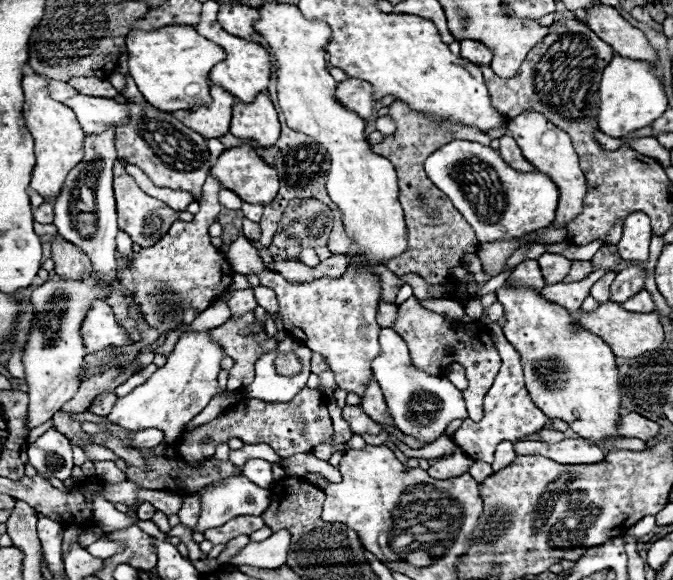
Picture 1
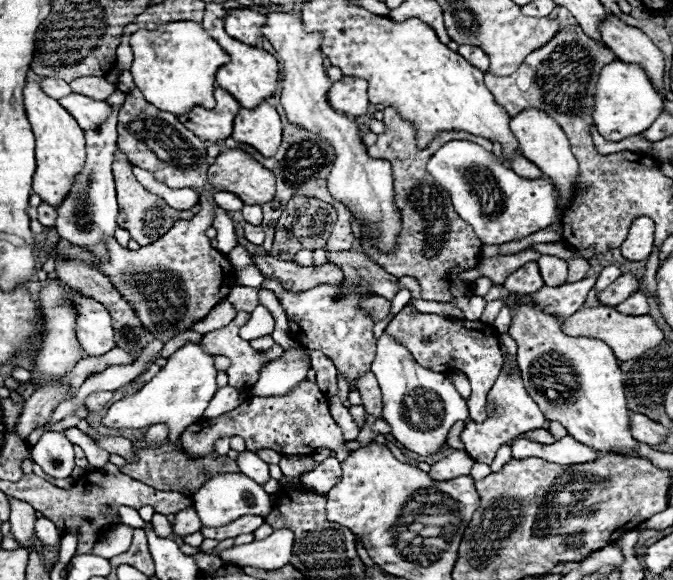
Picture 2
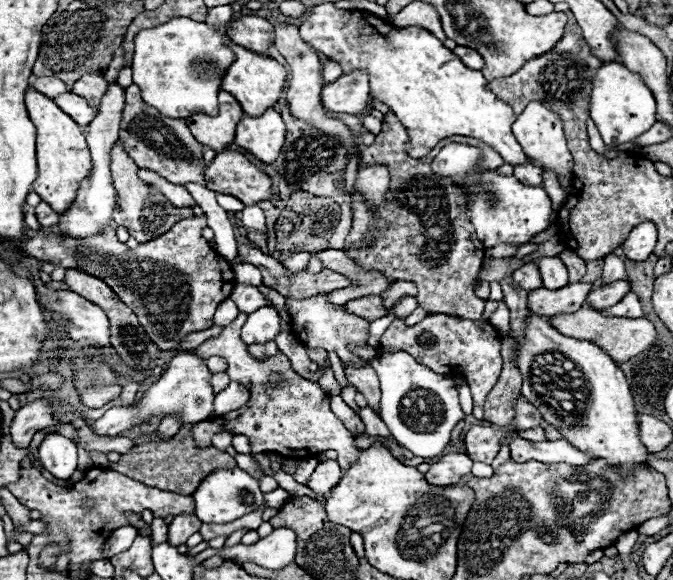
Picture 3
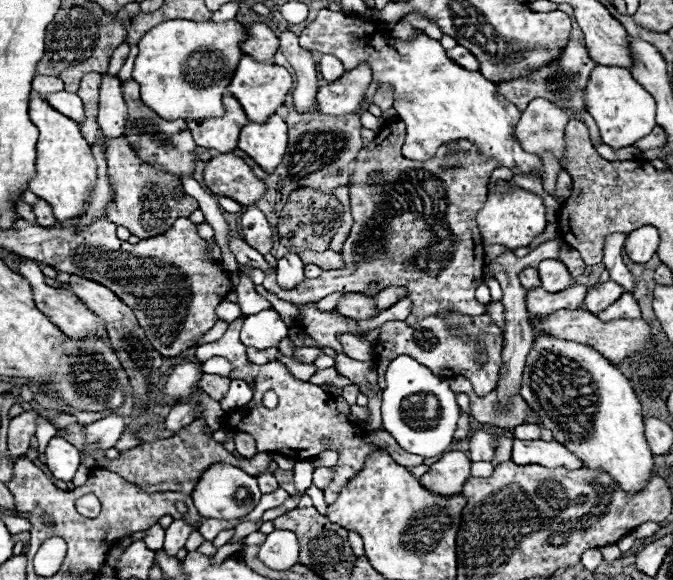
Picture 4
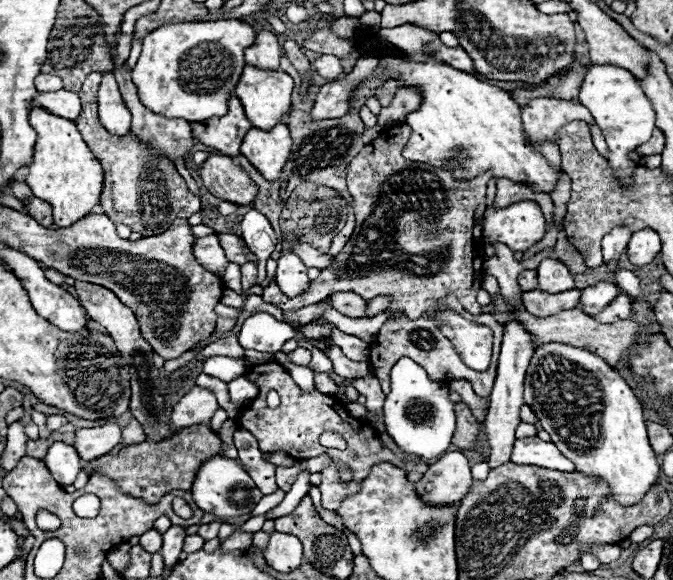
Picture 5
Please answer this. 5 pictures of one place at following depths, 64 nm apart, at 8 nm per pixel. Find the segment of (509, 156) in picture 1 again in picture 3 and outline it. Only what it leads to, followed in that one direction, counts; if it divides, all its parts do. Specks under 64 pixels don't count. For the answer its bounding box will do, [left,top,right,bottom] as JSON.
[514,162,542,186]

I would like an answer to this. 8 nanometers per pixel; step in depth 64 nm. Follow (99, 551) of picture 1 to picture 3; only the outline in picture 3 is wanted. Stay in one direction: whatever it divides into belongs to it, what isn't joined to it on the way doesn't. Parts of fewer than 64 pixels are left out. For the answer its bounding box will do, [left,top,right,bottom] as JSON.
[102,526,138,558]

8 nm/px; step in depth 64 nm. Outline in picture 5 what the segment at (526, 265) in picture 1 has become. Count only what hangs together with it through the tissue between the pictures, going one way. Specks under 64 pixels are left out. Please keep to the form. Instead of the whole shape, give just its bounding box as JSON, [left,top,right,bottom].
[518,270,538,292]

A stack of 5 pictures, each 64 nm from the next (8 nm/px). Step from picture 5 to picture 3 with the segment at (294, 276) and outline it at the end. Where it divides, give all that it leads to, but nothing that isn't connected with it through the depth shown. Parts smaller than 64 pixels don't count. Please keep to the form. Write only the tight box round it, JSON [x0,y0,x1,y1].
[282,252,312,274]

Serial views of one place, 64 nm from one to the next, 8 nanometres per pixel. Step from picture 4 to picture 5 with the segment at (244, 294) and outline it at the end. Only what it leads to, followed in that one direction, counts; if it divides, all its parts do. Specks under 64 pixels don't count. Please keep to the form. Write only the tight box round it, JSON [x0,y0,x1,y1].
[242,262,284,320]

